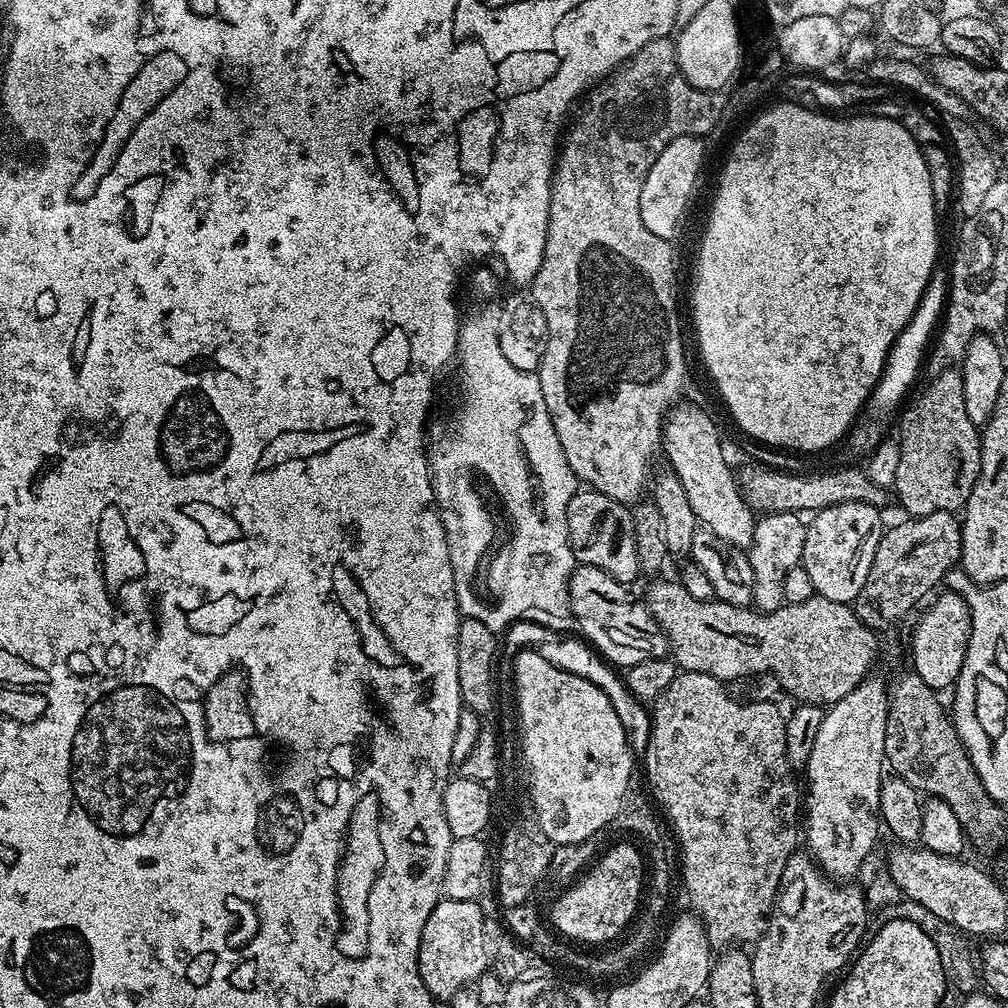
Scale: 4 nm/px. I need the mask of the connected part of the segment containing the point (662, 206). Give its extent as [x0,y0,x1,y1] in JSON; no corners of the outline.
[640,136,705,241]

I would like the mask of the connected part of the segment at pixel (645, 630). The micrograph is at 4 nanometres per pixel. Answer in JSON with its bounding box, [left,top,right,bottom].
[568,565,669,670]

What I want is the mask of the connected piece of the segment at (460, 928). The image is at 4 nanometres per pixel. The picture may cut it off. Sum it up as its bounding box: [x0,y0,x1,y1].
[418,898,489,1002]

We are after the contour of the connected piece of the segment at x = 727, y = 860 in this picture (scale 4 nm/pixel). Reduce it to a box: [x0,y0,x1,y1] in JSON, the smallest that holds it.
[642,670,802,950]

